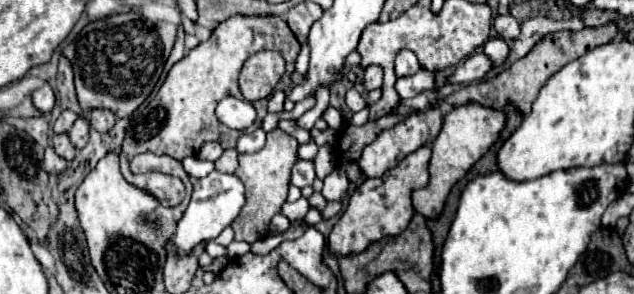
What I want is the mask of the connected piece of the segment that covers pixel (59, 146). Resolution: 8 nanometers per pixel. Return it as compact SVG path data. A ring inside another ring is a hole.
M64 133L52 137L52 147L54 147L54 151L56 151L60 157L64 157L66 161L72 161L74 155L76 155L76 149L72 147L68 135L64 135Z

